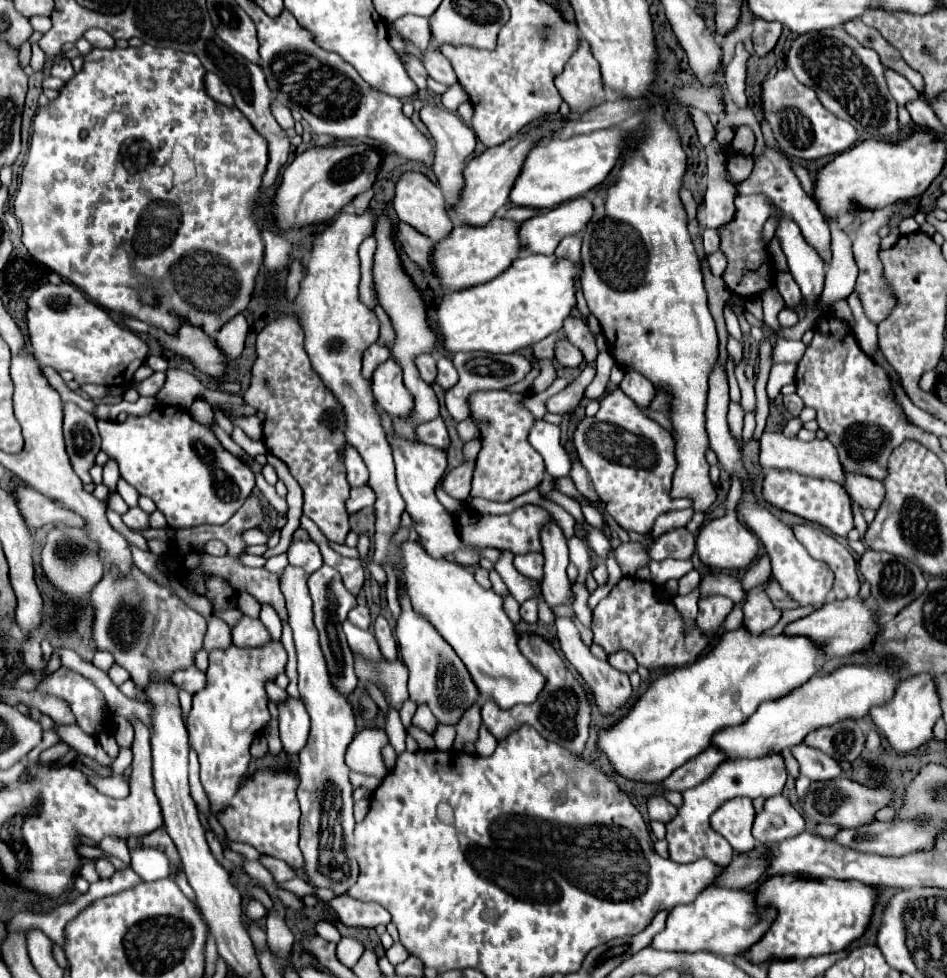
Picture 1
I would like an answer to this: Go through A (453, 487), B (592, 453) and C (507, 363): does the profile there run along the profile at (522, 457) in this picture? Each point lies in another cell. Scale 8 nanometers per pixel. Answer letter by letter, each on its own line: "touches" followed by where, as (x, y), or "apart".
A: touches (471, 478)
B: apart
C: touches (477, 391)

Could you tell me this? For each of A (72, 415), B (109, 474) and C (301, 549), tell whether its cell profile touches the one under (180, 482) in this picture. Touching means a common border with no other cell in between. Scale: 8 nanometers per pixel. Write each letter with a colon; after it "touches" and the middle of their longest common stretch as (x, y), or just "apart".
A: touches (99, 434)
B: touches (117, 465)
C: apart

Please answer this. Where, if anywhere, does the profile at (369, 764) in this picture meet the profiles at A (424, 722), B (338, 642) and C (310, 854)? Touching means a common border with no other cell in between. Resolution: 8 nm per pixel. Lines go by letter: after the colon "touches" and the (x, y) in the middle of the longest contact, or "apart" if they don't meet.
A: apart
B: apart
C: touches (345, 751)

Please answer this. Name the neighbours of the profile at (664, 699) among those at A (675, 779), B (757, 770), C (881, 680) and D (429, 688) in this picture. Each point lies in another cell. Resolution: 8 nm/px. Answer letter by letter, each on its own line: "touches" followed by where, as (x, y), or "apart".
A: touches (684, 763)
B: apart
C: touches (759, 707)
D: apart

